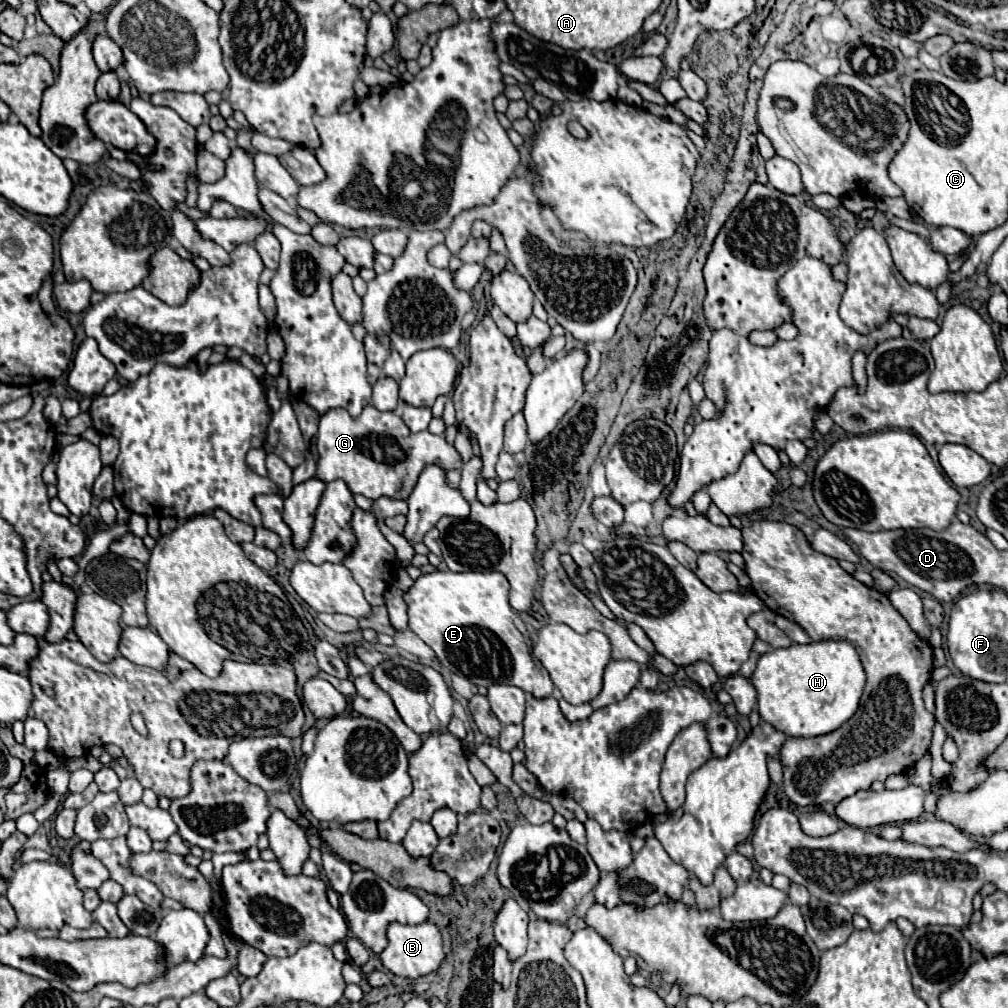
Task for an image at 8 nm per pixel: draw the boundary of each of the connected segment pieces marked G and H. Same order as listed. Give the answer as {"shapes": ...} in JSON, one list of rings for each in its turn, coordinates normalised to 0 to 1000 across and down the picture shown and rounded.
{"shapes":[[[[368,401],[354,415],[348,415],[342,405],[324,407],[316,419],[314,450],[314,476],[340,476],[350,490],[360,490],[368,496],[378,492],[404,494],[424,460],[436,460],[441,466],[459,462],[457,452],[441,438],[441,433],[410,431],[392,409],[376,409]]],[[[803,637],[803,639],[785,639],[783,643],[771,643],[753,651],[751,661],[745,669],[745,679],[751,685],[753,708],[759,716],[777,724],[783,730],[813,730],[826,726],[838,714],[842,714],[858,683],[858,667],[852,657],[848,643],[840,637]]]]}

